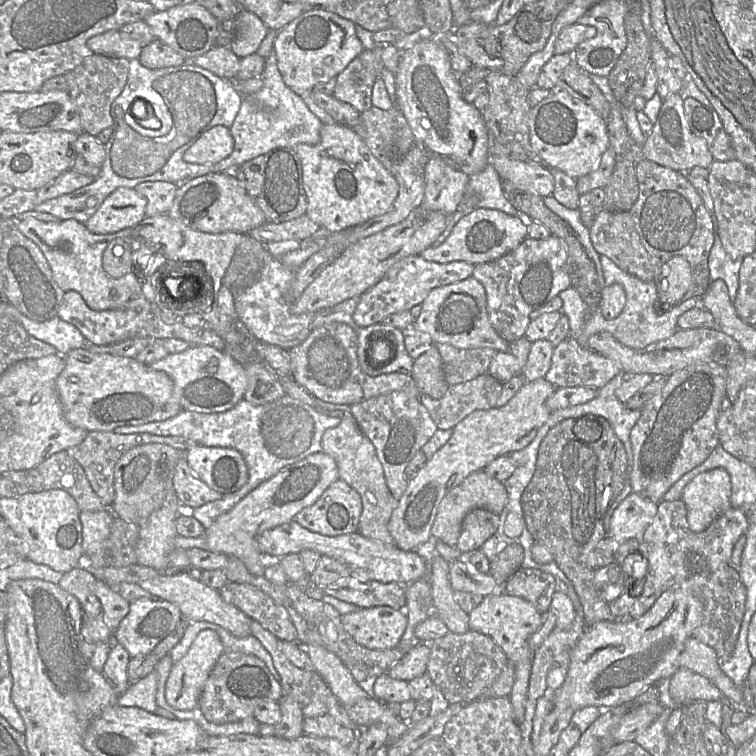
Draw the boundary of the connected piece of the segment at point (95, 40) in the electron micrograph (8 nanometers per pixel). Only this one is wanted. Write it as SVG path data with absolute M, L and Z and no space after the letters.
M109 30L93 36L86 45L94 54L126 59L138 58L143 48L138 41L127 37L120 30Z

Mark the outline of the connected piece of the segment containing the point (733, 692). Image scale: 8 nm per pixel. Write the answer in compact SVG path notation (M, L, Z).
M694 637L688 638L680 655L679 664L680 667L688 668L708 678L719 688L724 700L733 703L744 702L741 689L721 670L719 658L712 647Z

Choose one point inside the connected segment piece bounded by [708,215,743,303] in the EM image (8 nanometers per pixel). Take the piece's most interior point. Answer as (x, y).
(721, 266)

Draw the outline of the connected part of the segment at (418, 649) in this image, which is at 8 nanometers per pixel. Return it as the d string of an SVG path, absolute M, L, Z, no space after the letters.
M418 642L386 671L387 674L394 679L404 681L424 675L427 673L430 651L429 643Z

